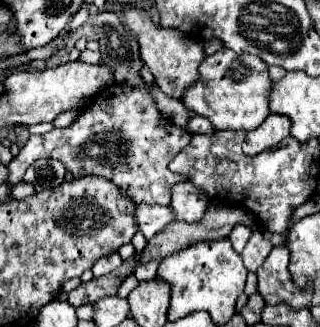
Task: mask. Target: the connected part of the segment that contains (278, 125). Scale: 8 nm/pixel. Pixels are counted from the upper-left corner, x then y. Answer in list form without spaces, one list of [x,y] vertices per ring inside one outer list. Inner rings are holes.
[[[269,114],[263,124],[251,132],[247,132],[243,142],[243,152],[247,156],[257,156],[267,148],[275,148],[283,138],[289,136],[291,120],[281,114]]]

